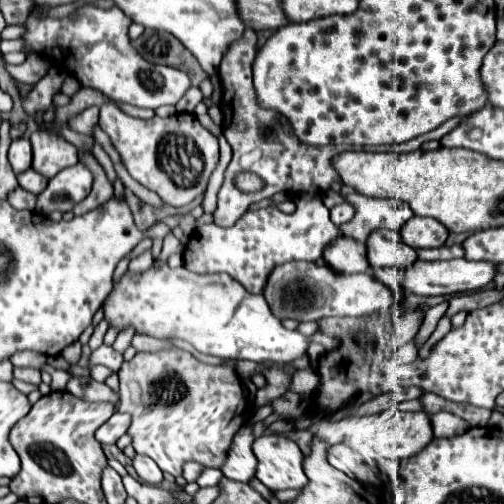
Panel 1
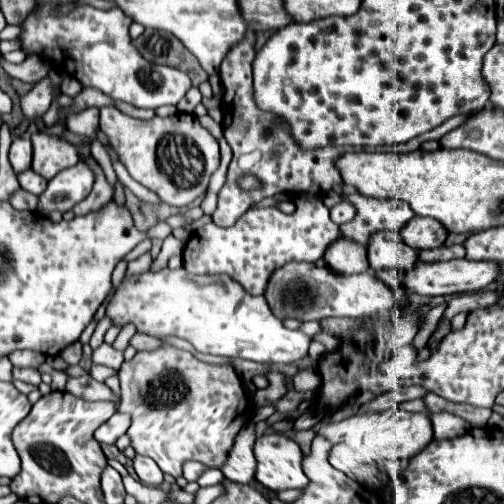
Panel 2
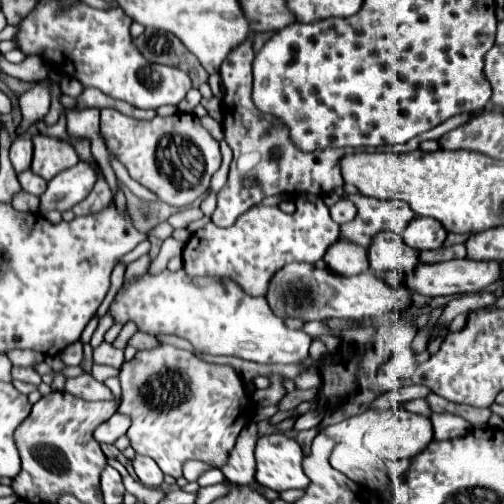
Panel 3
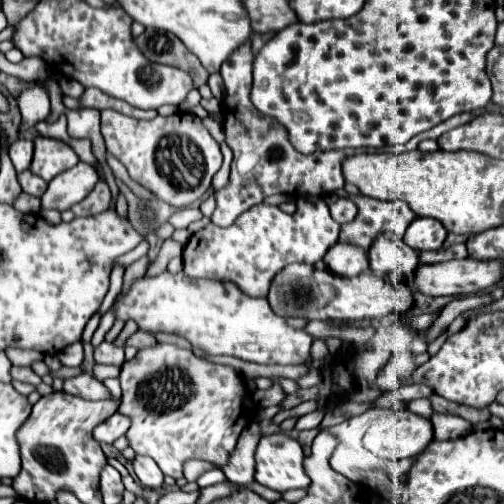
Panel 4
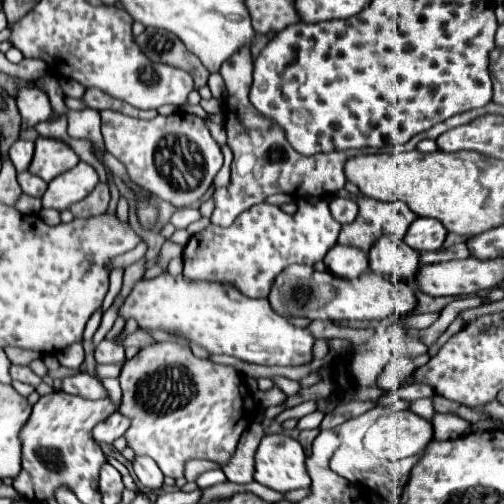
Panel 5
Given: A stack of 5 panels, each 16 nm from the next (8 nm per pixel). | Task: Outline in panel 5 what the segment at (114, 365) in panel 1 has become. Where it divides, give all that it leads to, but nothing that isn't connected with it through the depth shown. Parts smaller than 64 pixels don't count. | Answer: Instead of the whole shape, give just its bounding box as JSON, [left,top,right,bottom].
[95,340,125,364]

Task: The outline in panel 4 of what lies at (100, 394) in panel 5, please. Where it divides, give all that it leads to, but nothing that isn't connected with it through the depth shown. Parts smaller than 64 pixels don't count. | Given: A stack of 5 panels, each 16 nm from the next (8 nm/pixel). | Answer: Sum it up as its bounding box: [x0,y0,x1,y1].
[64,374,112,400]

